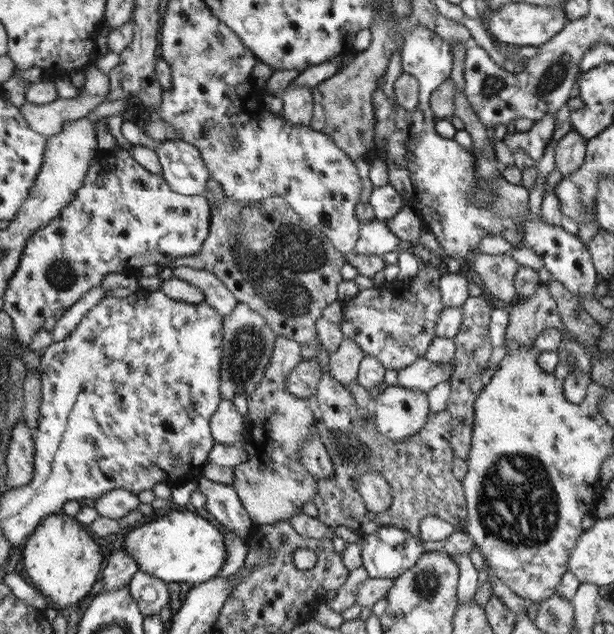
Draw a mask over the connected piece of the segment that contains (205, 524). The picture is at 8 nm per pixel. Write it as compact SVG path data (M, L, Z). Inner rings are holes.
M174 509L165 516L133 529L127 533L126 540L121 548L136 561L139 571L153 575L156 579L161 579L165 584L180 582L189 587L210 581L216 578L223 565L227 562L225 537L223 537L221 529L211 523L211 519L207 521L207 519L203 519L203 515L201 517L195 515L195 511Z

